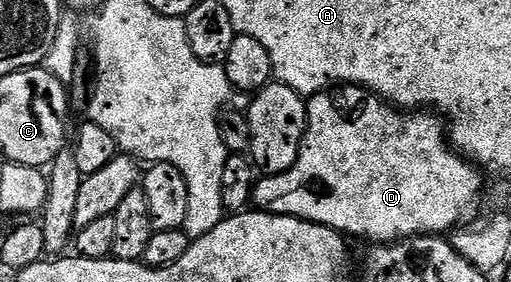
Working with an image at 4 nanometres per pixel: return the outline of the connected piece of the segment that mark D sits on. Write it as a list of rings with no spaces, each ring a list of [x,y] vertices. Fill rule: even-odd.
[[[339,86],[324,94],[315,94],[308,99],[305,111],[309,119],[305,125],[305,135],[299,148],[299,156],[291,168],[282,174],[270,174],[262,177],[253,187],[252,205],[258,211],[270,214],[286,214],[292,218],[301,218],[305,222],[314,222],[320,226],[330,226],[342,236],[354,234],[357,238],[370,238],[373,244],[388,244],[403,238],[415,238],[418,234],[448,235],[462,224],[472,223],[477,209],[481,206],[482,171],[473,162],[466,160],[461,154],[451,149],[447,141],[447,130],[440,117],[429,112],[402,112],[398,107],[388,103],[376,94],[370,94],[361,86]]]

